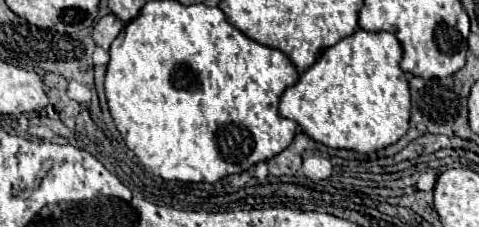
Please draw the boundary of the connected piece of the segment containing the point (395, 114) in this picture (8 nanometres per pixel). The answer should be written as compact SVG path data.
M356 30L354 34L326 48L318 56L318 60L306 72L300 74L298 82L282 92L280 114L284 118L294 120L312 140L322 142L330 148L348 148L364 154L378 152L398 142L408 130L410 90L404 72L400 70L400 60L402 60L402 48L394 34Z

